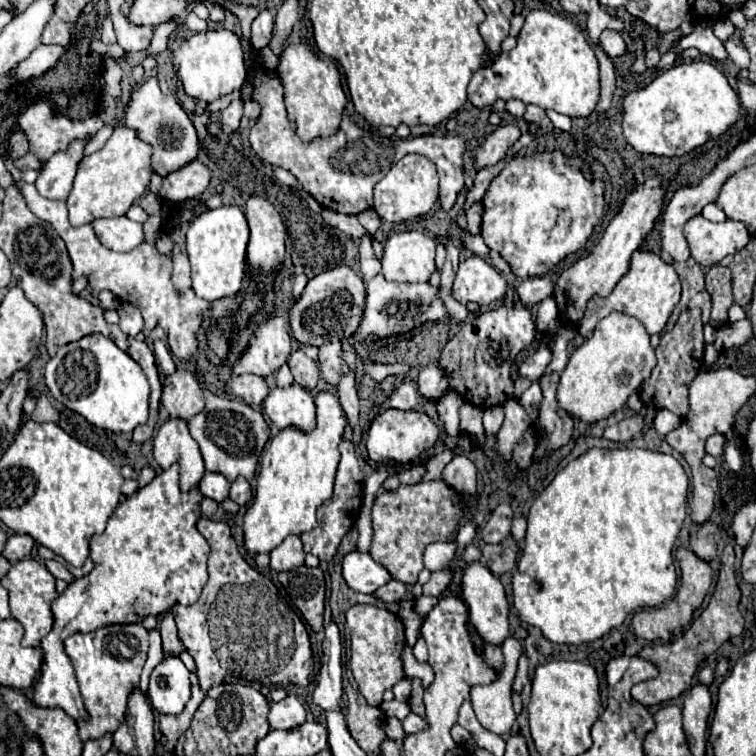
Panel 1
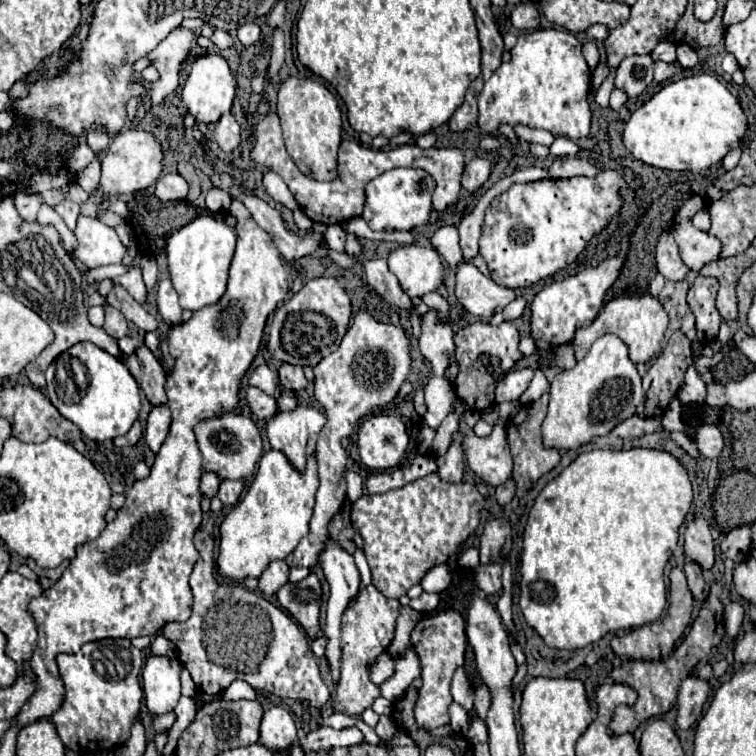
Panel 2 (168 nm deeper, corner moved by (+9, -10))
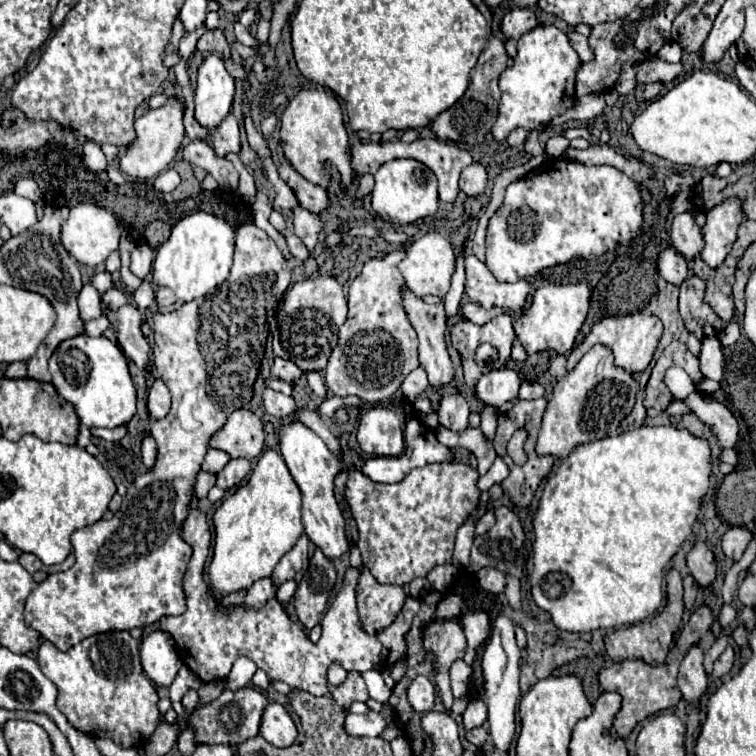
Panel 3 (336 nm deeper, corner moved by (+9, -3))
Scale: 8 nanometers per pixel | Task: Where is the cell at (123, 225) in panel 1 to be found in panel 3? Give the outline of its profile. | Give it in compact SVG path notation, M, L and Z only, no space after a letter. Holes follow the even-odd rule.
M83 202L83 204L77 204L75 208L71 208L69 218L61 226L61 244L63 244L63 248L77 262L93 266L93 268L101 266L105 262L105 258L113 250L117 250L119 236L121 236L121 226L119 226L117 218L111 212L107 212L105 208L99 208L91 202Z

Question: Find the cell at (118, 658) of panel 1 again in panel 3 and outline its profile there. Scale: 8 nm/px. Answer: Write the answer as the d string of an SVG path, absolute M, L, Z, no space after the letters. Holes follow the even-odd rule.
M105 632L97 636L89 636L81 640L81 644L61 652L51 642L43 640L37 652L37 662L41 672L57 686L57 708L67 716L69 724L89 736L111 738L115 744L125 748L141 748L155 732L157 724L161 722L161 714L157 708L159 696L153 682L143 672L139 660L139 640L135 640L129 632Z

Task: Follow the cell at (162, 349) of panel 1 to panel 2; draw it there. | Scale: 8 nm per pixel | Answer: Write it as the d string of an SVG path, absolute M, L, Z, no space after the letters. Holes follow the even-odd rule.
M130 336L117 339L117 343L119 345L119 348L123 353L125 353L125 355L132 354L133 351L144 345L143 341L139 341ZM133 347L135 347L135 349L133 349Z

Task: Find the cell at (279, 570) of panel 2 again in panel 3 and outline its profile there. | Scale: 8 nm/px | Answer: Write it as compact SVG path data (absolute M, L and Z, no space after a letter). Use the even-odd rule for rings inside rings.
M271 578L257 580L257 582L247 590L245 600L243 600L243 606L259 610L259 608L263 608L263 606L265 606L265 602L267 602L269 598L273 598L273 596L275 596L275 592L277 592L277 590L275 590L275 586L273 586Z

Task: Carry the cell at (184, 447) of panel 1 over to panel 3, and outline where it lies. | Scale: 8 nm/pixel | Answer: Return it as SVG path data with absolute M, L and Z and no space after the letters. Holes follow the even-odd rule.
M155 378L151 390L149 390L149 412L155 416L155 418L163 418L167 416L169 408L171 408L171 394L167 390L167 386L163 384L161 378Z

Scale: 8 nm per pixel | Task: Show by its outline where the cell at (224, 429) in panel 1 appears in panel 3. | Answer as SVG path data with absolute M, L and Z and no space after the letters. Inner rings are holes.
M247 408L235 410L227 424L211 438L209 446L227 452L231 458L253 460L261 454L265 444L265 432L261 420Z

